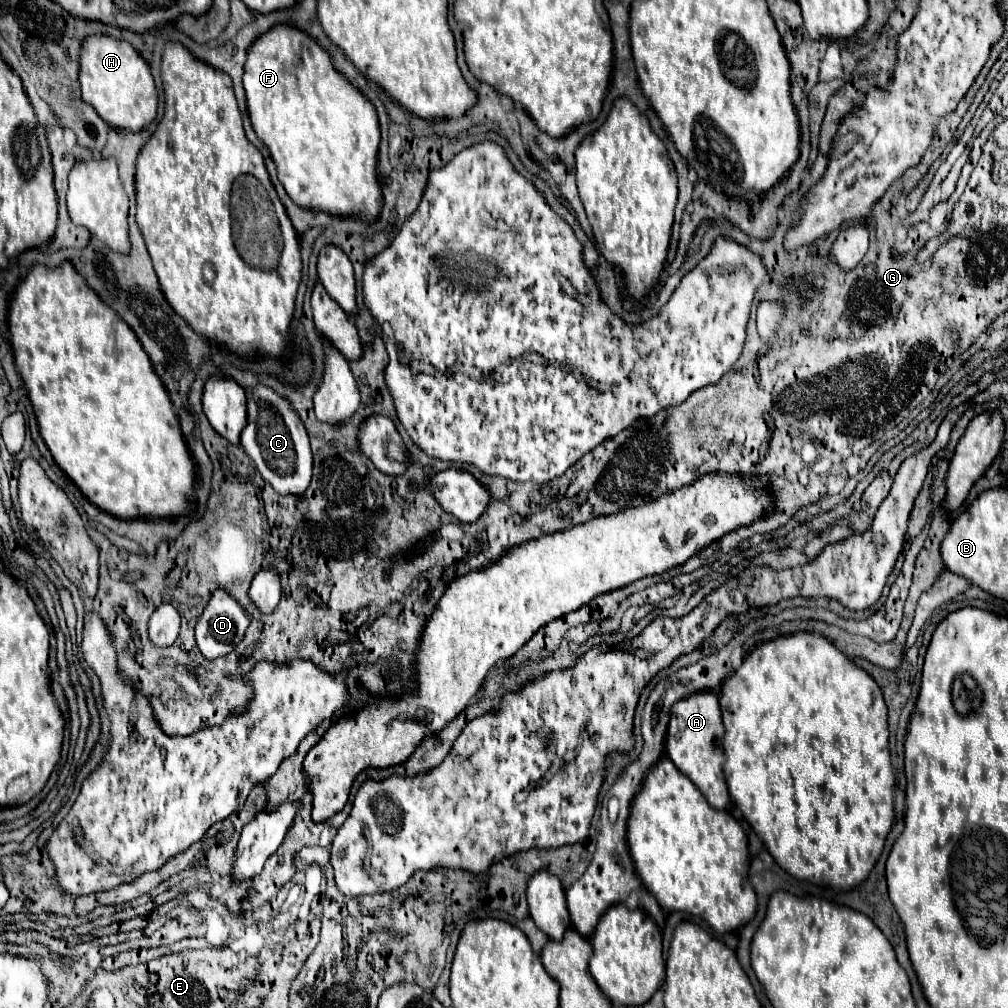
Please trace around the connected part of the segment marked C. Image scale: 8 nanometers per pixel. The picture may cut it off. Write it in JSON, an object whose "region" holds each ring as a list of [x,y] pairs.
{"region":[[[256,385],[248,397],[248,423],[240,447],[252,459],[262,479],[280,495],[302,495],[312,479],[312,451],[306,427],[290,401],[268,385]]]}

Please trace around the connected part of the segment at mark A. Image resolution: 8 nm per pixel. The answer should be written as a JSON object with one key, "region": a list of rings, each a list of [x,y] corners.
{"region":[[[700,691],[680,699],[670,711],[666,751],[680,773],[684,773],[706,797],[708,805],[714,809],[724,809],[730,801],[726,779],[722,773],[724,751],[722,751],[722,717],[718,707],[718,697],[710,691]]]}

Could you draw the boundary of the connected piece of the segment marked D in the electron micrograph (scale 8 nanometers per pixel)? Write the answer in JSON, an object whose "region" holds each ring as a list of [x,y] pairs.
{"region":[[[216,589],[196,623],[196,643],[206,659],[230,653],[244,637],[250,617],[222,589]]]}

